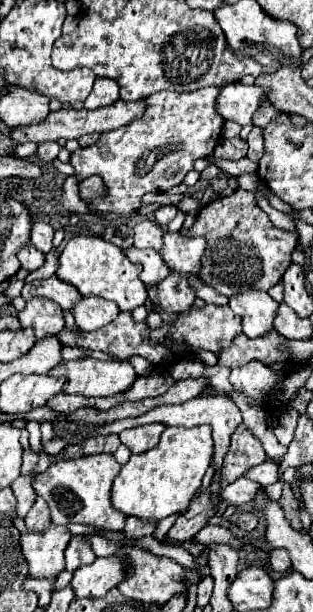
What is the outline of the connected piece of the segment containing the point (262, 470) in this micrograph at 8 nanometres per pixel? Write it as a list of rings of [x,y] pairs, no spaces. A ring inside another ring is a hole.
[[[266,460],[264,464],[260,464],[256,468],[250,468],[244,476],[254,478],[254,482],[258,482],[262,486],[268,486],[268,484],[278,482],[278,472],[280,472],[280,464],[274,462],[274,460]]]

